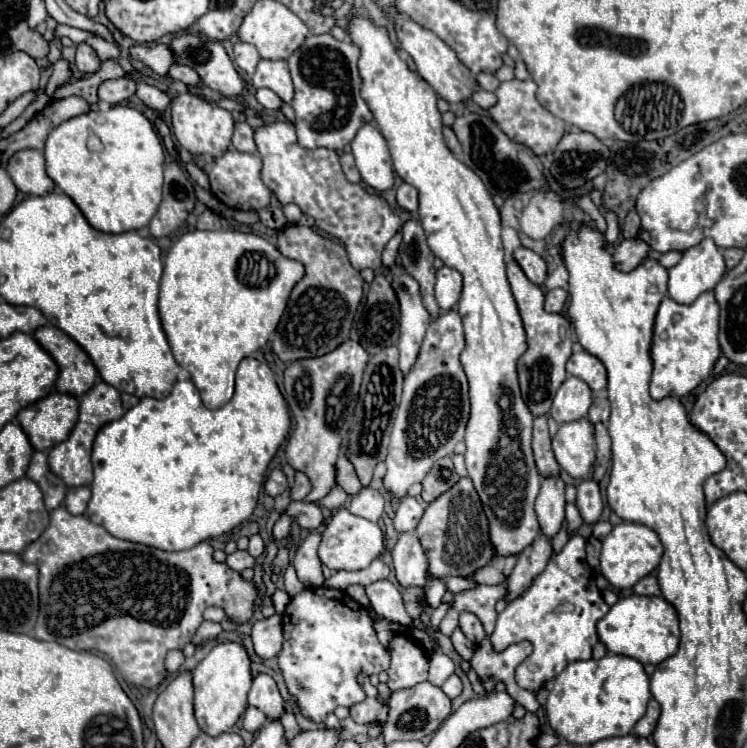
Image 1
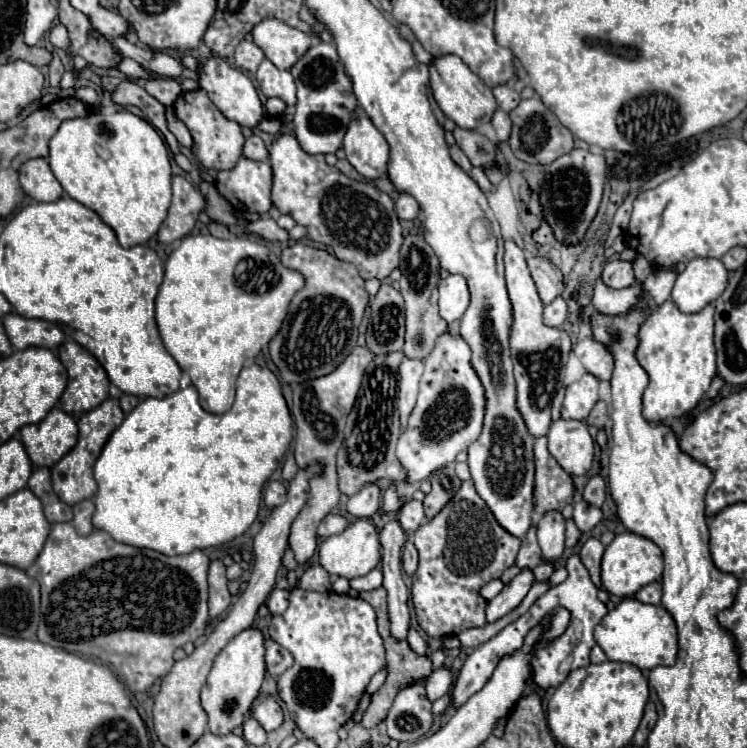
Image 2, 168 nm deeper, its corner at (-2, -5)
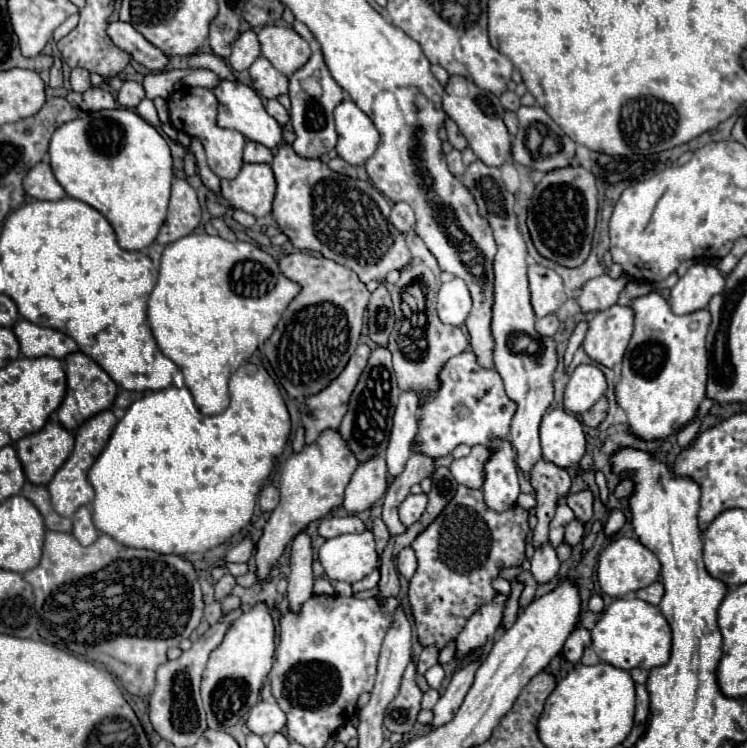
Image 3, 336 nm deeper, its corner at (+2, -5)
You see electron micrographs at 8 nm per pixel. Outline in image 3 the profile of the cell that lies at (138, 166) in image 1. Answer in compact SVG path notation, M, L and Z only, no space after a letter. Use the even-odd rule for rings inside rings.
M126 108L82 114L52 134L48 154L52 172L66 194L104 214L124 250L142 250L156 240L166 220L172 156L154 126Z

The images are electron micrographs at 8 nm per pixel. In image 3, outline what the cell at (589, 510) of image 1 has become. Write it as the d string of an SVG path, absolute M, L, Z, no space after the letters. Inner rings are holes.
M572 520L568 526L566 526L566 534L564 534L564 540L574 546L578 542L582 542L582 536L584 536L584 524L580 520Z

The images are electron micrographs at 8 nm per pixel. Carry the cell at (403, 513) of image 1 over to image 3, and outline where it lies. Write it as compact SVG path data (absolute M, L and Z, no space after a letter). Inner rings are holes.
M410 494L402 504L400 504L400 520L404 526L410 526L414 522L418 522L418 518L422 516L424 508L426 508L426 494Z

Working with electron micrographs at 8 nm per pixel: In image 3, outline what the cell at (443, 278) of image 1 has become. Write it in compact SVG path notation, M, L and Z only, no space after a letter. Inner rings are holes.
M454 278L442 284L438 292L438 316L444 324L462 326L464 318L472 308L472 298L466 284L460 278Z

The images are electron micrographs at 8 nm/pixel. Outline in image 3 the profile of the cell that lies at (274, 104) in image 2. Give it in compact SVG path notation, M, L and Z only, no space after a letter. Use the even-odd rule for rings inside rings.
M268 100L268 102L266 102L266 112L268 112L272 118L276 118L282 126L290 120L290 116L288 116L286 108L284 108L278 100Z

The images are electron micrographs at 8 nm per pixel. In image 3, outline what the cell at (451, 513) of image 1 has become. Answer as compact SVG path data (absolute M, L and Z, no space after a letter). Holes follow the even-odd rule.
M458 486L454 498L440 512L440 516L422 534L418 534L416 540L412 542L412 548L418 558L418 568L410 580L408 600L410 600L418 640L422 646L436 644L438 648L442 648L446 642L456 640L456 636L462 632L466 620L476 610L480 610L480 606L484 606L486 602L490 602L490 598L494 598L498 594L490 586L490 582L498 576L498 572L506 566L522 564L528 532L530 532L528 512L524 508L514 506L502 514L496 514L494 510L490 510L484 504L480 490L474 490L468 486Z

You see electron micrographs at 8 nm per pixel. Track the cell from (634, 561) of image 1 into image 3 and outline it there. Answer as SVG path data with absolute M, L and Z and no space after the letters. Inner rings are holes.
M614 538L598 558L598 582L602 592L606 592L612 598L628 596L640 588L646 588L648 584L656 582L660 576L660 562L652 550L648 550L644 544L640 544L636 538Z

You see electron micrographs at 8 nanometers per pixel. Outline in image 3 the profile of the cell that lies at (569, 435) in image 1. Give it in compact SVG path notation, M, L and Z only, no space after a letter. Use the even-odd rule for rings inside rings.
M548 410L544 414L540 442L542 456L560 468L578 468L586 452L582 422L566 410Z

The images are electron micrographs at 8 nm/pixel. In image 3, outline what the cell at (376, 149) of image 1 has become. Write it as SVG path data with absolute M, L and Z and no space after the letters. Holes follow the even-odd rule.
M344 100L334 110L338 144L336 152L352 166L362 166L376 152L380 134L372 120L352 102Z

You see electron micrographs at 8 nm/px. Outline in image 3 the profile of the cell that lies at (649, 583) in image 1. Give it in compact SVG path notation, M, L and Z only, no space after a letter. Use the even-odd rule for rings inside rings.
M654 582L654 584L650 584L650 586L642 588L642 590L638 590L638 592L636 592L636 598L640 598L640 600L644 600L644 602L650 602L650 604L658 606L660 600L662 600L662 594L664 594L662 582Z

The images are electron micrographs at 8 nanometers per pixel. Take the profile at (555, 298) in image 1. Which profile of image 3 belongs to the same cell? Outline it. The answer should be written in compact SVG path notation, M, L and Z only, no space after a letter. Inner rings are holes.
M548 314L540 320L536 320L536 330L542 336L554 336L558 332L558 328L560 328L560 322L558 322L556 314Z

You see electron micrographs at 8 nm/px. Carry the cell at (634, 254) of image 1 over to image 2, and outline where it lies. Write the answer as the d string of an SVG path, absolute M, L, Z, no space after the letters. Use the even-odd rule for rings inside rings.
M614 260L608 262L604 266L602 272L602 282L612 288L612 290L620 290L620 288L628 288L630 284L634 284L634 270L630 262L622 262L622 260Z

